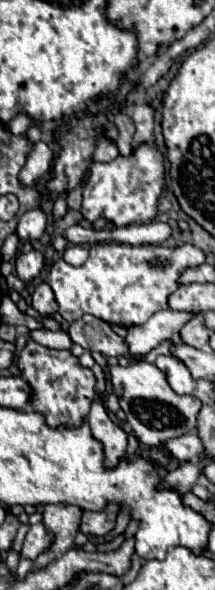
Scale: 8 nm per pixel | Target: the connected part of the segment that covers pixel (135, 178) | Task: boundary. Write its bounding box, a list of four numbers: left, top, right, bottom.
[82,144,164,227]

